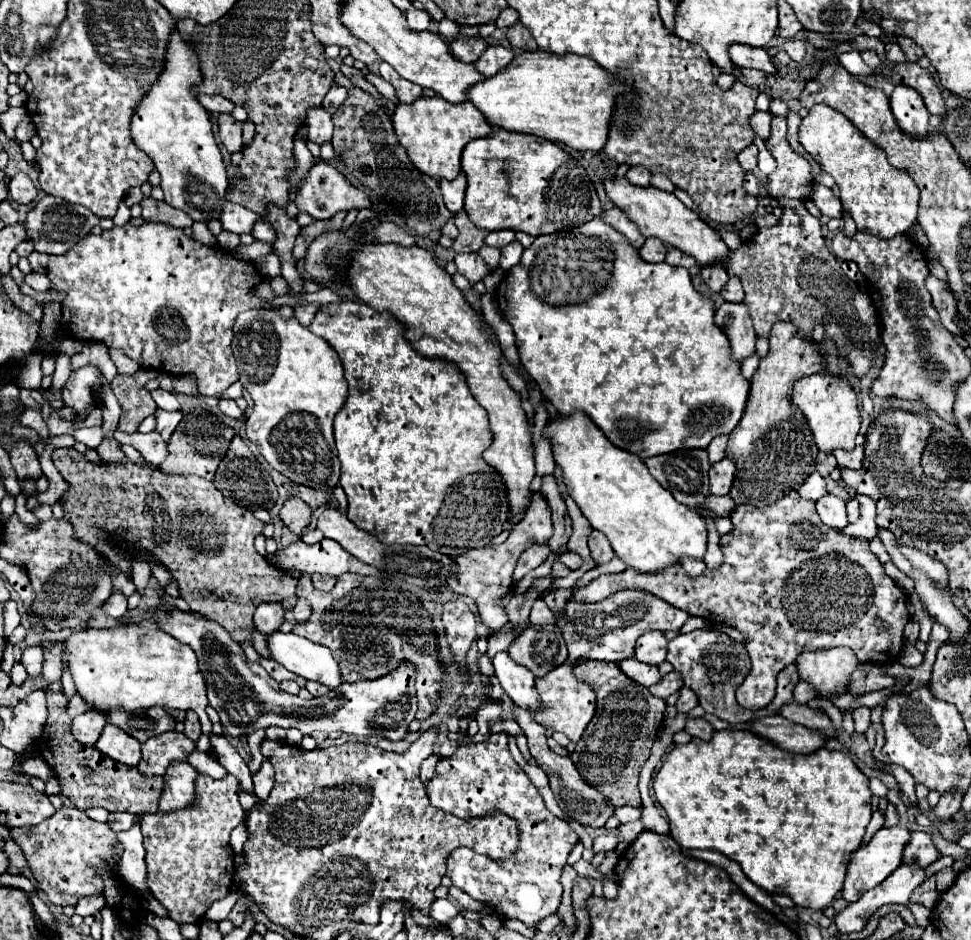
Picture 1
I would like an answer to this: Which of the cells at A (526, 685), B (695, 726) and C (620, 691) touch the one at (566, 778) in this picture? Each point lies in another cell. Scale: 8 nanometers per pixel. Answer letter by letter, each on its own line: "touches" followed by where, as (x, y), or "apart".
A: touches (521, 707)
B: apart
C: touches (590, 784)

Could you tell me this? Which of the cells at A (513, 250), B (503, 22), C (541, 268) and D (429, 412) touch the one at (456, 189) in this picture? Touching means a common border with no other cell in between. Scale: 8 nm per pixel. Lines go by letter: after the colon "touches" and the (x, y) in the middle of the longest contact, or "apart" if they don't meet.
A: apart
B: apart
C: apart
D: apart

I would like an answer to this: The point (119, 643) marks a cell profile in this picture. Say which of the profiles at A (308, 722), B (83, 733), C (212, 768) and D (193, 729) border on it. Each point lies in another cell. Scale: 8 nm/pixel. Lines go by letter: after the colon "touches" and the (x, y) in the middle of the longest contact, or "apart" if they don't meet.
A: touches (196, 657)
B: touches (99, 714)
C: touches (203, 752)
D: touches (198, 719)

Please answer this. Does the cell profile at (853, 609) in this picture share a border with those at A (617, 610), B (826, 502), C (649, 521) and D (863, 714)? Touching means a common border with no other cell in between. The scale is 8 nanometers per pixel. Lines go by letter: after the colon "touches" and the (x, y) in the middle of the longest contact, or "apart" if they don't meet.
A: touches (634, 589)
B: touches (819, 516)
C: touches (652, 572)
D: apart

